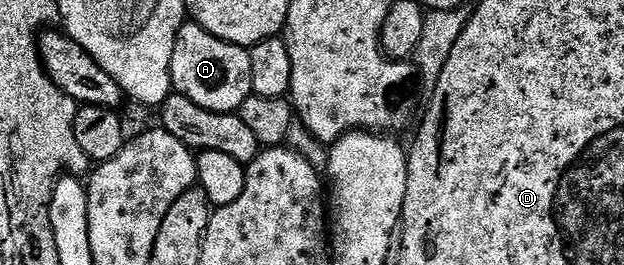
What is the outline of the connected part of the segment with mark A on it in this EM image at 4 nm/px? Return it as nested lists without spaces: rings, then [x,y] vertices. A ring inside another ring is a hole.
[[[185,23],[181,27],[181,31],[177,35],[177,43],[173,47],[173,59],[171,60],[171,83],[174,92],[185,95],[189,99],[193,99],[193,103],[197,103],[197,107],[205,107],[209,111],[217,111],[218,113],[233,113],[239,110],[245,103],[245,99],[252,96],[251,92],[251,50],[250,48],[234,45],[228,41],[217,39],[209,31],[205,31],[201,26],[194,23]]]

